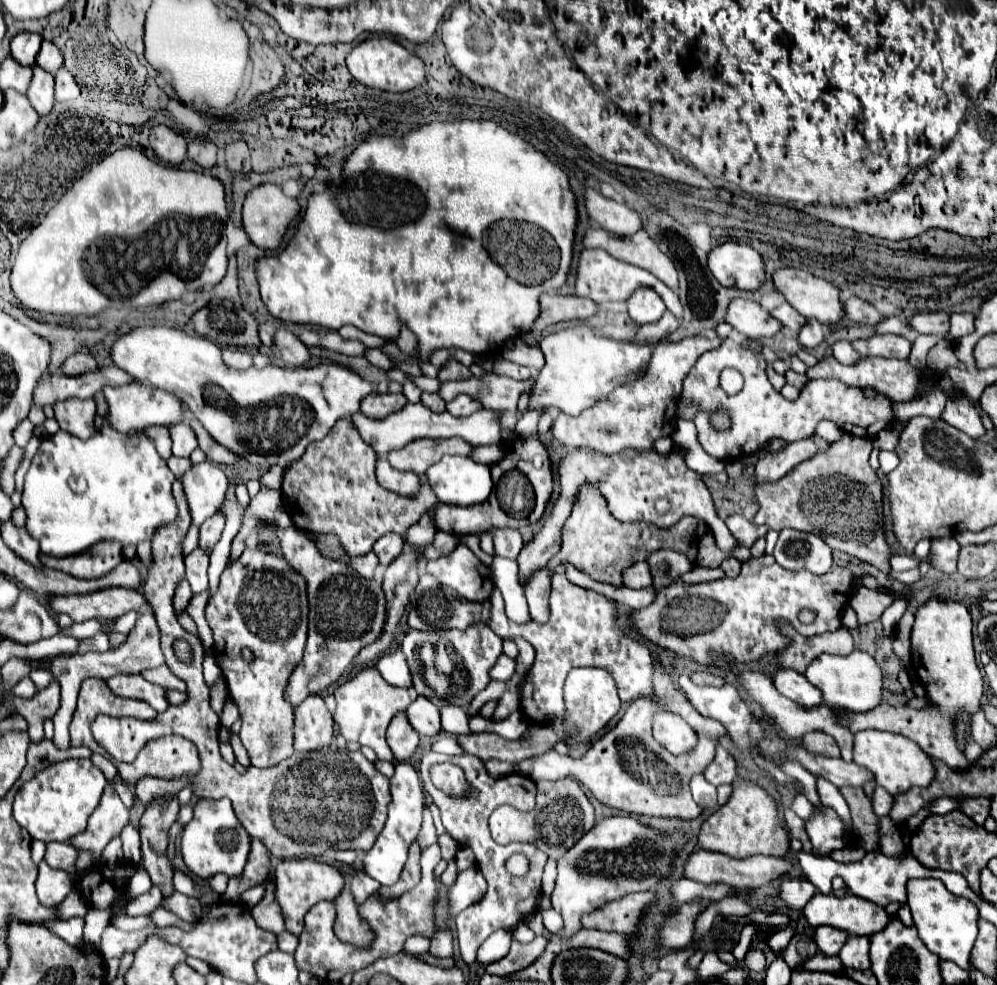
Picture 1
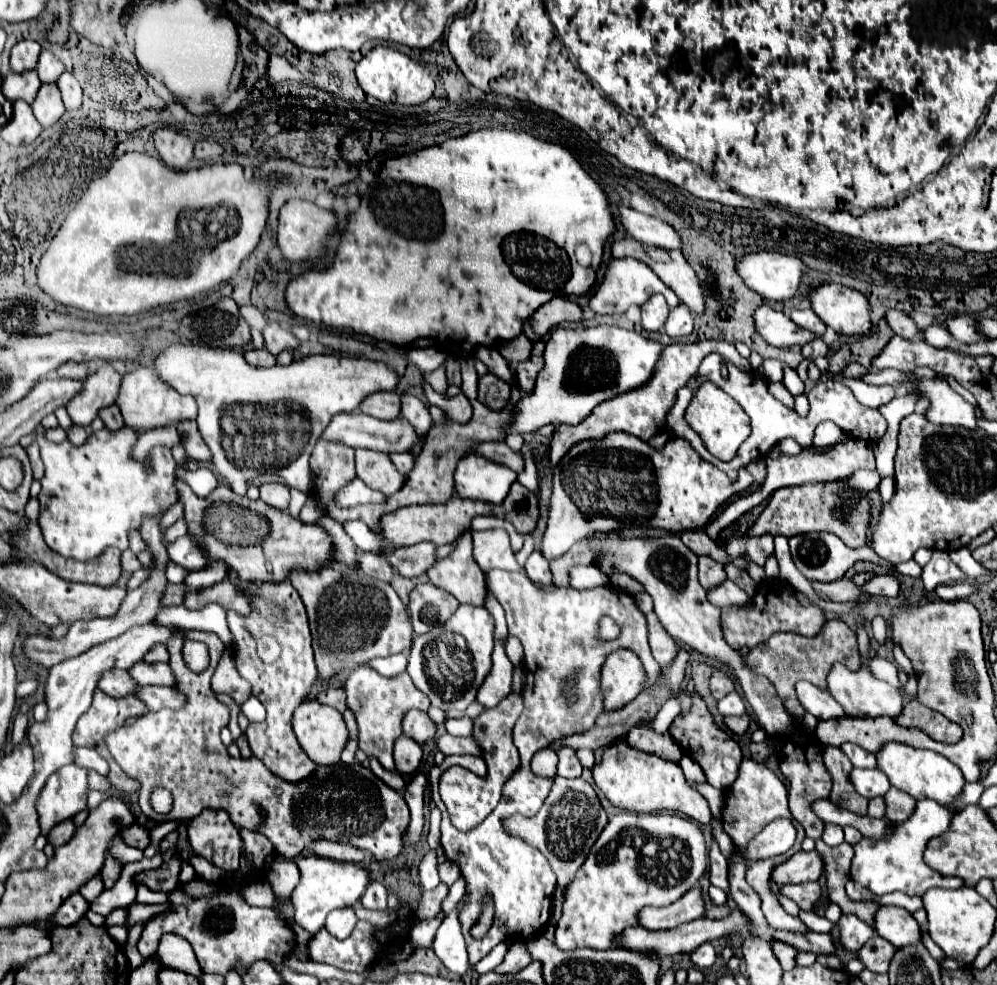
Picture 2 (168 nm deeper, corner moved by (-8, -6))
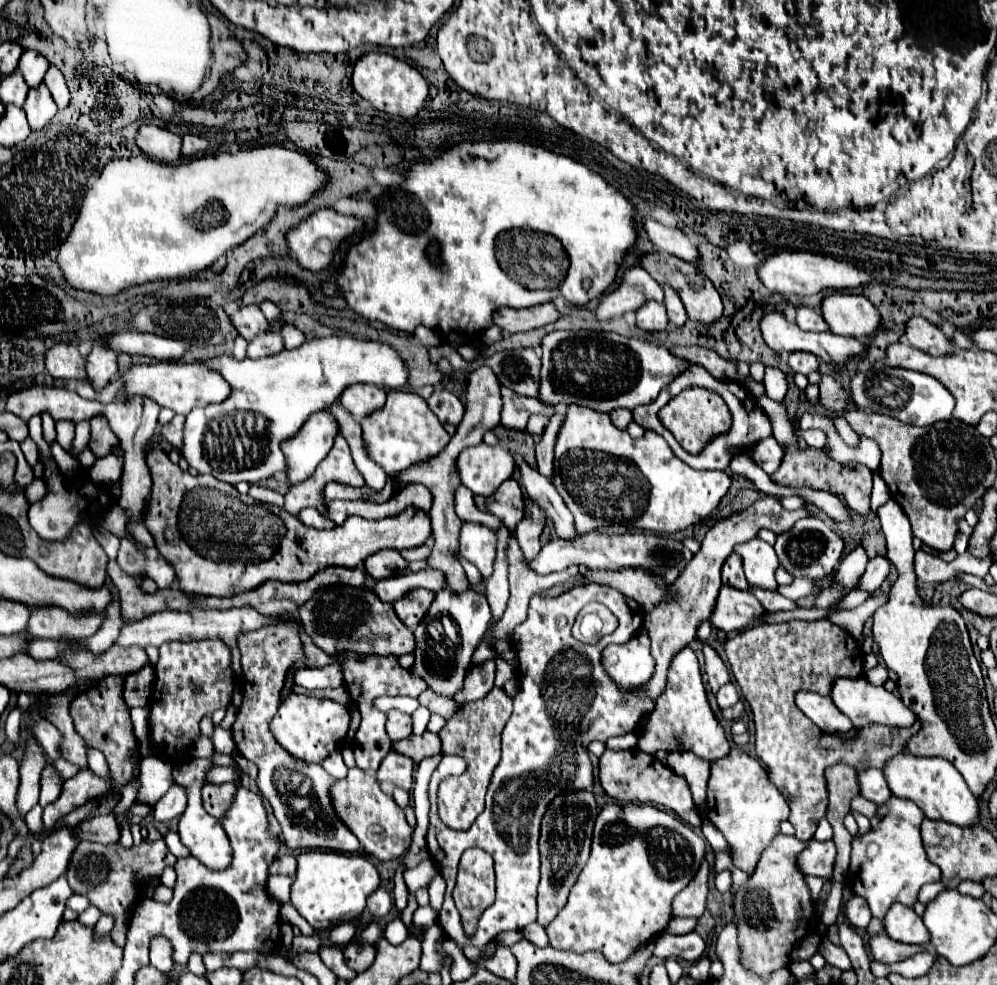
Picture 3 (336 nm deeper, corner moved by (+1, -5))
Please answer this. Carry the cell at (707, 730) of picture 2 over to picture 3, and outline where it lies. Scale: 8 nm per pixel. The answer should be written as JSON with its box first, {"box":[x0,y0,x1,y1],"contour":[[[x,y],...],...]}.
{"box":[638,647,730,763],"contour":[[[688,647],[682,649],[670,665],[666,689],[658,697],[656,707],[650,713],[650,729],[648,729],[648,735],[642,735],[642,743],[638,743],[638,749],[654,755],[660,749],[670,751],[670,745],[674,745],[674,749],[692,751],[694,755],[698,755],[700,759],[708,763],[724,759],[730,753],[730,743],[726,739],[726,733],[722,725],[716,721],[708,705],[706,691],[700,677],[698,659]]]}

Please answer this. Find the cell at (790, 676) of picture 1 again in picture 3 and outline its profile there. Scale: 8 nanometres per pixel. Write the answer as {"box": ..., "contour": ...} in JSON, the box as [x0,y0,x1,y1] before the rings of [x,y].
{"box":[796,691,852,733],"contour":[[[798,691],[796,693],[796,705],[824,733],[852,729],[850,719],[836,709],[836,705],[832,703],[832,699],[828,695],[818,695],[812,691]]]}

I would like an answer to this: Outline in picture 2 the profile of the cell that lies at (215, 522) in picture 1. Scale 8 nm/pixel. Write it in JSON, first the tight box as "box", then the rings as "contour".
{"box":[167,536,207,572],"contour":[[[191,536],[177,538],[173,544],[167,546],[167,552],[169,552],[169,560],[171,562],[183,566],[189,572],[193,572],[195,568],[203,570],[207,566],[205,550]]]}

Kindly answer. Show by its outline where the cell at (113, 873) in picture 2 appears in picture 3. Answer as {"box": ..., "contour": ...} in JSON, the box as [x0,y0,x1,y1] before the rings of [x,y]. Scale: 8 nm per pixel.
{"box":[66,839,176,947],"contour":[[[164,839],[134,845],[132,849],[124,849],[120,843],[114,845],[102,845],[102,843],[92,843],[92,841],[82,841],[78,849],[74,851],[74,857],[70,861],[66,879],[74,893],[82,893],[90,899],[94,907],[98,907],[102,913],[110,913],[116,919],[116,925],[112,929],[112,939],[120,947],[124,945],[126,939],[126,925],[124,925],[124,911],[134,903],[134,899],[140,895],[142,881],[148,877],[160,877],[164,867],[174,865],[176,857],[168,851]]]}

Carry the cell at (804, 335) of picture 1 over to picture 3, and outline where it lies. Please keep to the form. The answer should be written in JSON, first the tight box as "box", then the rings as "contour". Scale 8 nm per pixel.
{"box":[788,353,818,375],"contour":[[[790,353],[788,363],[796,373],[808,375],[812,371],[818,371],[818,357],[814,357],[812,353]]]}

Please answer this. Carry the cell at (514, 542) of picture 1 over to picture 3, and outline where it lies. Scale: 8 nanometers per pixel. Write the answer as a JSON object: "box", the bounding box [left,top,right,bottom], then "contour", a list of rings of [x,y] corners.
{"box":[456,487,502,531],"contour":[[[458,487],[456,491],[456,515],[464,521],[464,523],[480,523],[490,527],[492,531],[498,531],[502,527],[502,521],[498,521],[498,517],[494,517],[492,513],[480,511],[474,505],[474,493],[470,493],[470,489],[466,487]]]}

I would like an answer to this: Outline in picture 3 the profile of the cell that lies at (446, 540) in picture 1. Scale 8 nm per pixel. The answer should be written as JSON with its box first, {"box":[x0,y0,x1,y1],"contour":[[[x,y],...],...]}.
{"box":[362,551,408,579],"contour":[[[378,551],[370,557],[366,557],[366,563],[362,563],[366,573],[374,579],[382,579],[382,577],[394,577],[398,573],[398,569],[406,569],[408,563],[406,559],[398,553],[398,551]]]}

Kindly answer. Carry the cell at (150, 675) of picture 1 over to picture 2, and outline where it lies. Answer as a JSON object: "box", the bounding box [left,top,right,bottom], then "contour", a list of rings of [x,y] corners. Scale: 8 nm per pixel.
{"box":[127,662,175,688],"contour":[[[137,662],[127,672],[141,686],[151,686],[153,684],[153,686],[169,686],[169,688],[173,688],[173,682],[175,682],[175,678],[171,674],[171,668],[165,662],[153,662],[153,664]]]}

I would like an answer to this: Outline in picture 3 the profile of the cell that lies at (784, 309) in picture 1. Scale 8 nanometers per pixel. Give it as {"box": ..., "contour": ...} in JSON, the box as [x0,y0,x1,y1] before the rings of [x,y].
{"box":[796,307,828,331],"contour":[[[808,307],[796,309],[796,325],[804,331],[826,331],[828,329],[824,317],[818,311],[812,311]]]}

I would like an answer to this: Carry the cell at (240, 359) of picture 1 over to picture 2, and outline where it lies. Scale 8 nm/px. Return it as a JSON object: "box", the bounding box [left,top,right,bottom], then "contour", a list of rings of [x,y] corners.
{"box":[243,348,275,366],"contour":[[[249,348],[243,352],[251,366],[275,366],[275,356],[265,348]]]}

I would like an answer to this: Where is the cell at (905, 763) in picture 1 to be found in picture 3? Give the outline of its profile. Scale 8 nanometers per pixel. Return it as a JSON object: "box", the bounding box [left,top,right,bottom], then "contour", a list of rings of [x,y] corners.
{"box":[882,753,978,827],"contour":[[[902,753],[902,757],[892,757],[882,771],[892,795],[914,801],[928,819],[942,819],[962,827],[978,823],[978,799],[970,793],[964,777],[950,761],[942,757],[918,757],[912,753]]]}

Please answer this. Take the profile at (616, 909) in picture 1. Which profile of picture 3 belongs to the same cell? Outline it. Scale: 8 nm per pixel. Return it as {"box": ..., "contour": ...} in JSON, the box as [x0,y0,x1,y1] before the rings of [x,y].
{"box":[672,863,708,917],"contour":[[[702,863],[690,885],[680,891],[672,901],[672,917],[700,917],[706,907],[708,895],[708,863]]]}

